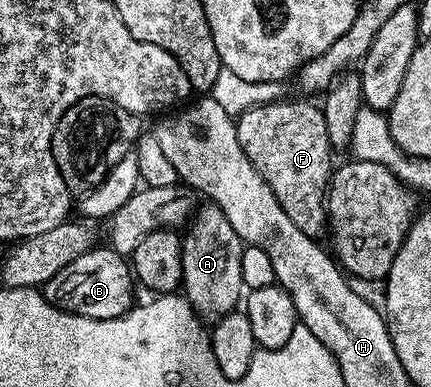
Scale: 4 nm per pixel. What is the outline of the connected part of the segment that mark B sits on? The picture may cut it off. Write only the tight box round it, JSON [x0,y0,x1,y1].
[43,246,135,321]

